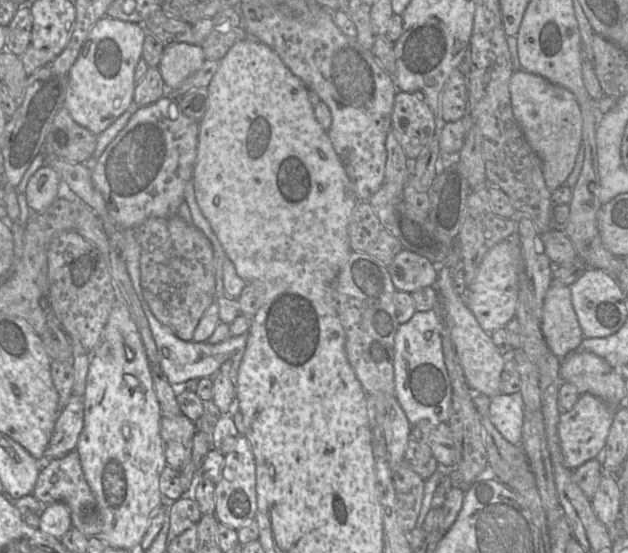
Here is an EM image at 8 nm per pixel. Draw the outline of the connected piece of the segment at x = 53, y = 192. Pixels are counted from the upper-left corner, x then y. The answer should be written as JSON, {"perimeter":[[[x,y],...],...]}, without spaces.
{"perimeter":[[[48,165],[40,167],[29,179],[26,191],[27,205],[34,211],[44,211],[57,197],[62,183],[60,176]]]}

